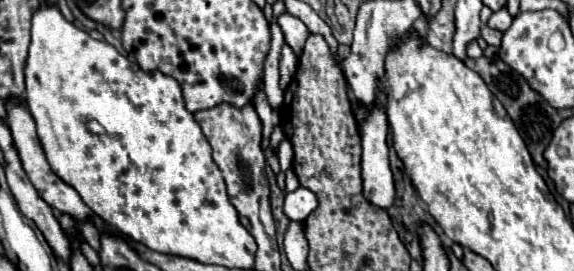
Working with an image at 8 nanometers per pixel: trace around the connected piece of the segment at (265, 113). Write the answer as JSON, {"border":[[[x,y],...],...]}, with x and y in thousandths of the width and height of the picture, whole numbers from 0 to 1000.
{"border":[[[453,339],[453,354],[446,354],[443,391],[446,391],[446,413],[449,413],[453,443],[460,450],[460,517],[456,517],[456,539],[463,546],[463,539],[467,539],[467,524],[470,524],[470,487],[474,487],[474,472],[477,472],[477,465],[484,465],[488,428],[484,428],[484,413],[467,384],[467,369],[463,369],[463,347],[460,347],[460,339]]]}

